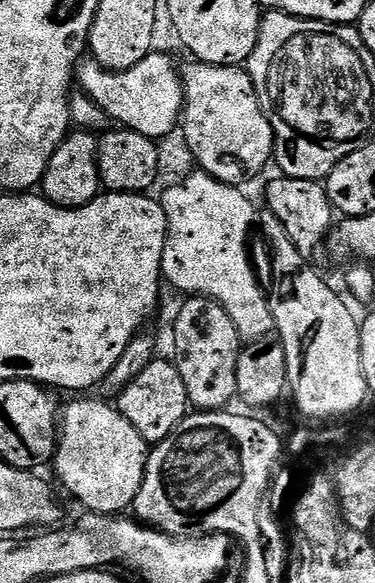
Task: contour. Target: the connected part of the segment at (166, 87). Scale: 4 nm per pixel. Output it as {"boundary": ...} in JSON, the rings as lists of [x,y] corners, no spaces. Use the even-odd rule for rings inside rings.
{"boundary":[[[154,50],[138,66],[130,66],[125,72],[106,70],[97,60],[88,58],[79,65],[78,84],[83,95],[90,97],[108,115],[109,121],[118,123],[129,132],[137,132],[146,138],[160,142],[163,136],[177,131],[184,111],[184,81],[178,64],[166,53]]]}

